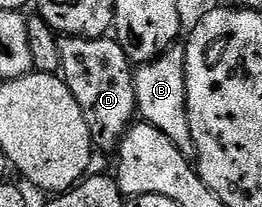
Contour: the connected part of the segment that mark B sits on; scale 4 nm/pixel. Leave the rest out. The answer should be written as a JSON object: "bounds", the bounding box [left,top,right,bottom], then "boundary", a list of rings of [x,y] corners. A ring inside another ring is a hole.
{"bounds":[134,46,196,158],"boundary":[[[173,46],[148,64],[139,65],[134,72],[136,81],[136,110],[143,123],[154,126],[154,130],[162,130],[182,154],[192,158],[196,155],[194,138],[190,134],[190,118],[188,117],[188,103],[186,102],[186,58],[184,49]]]}

